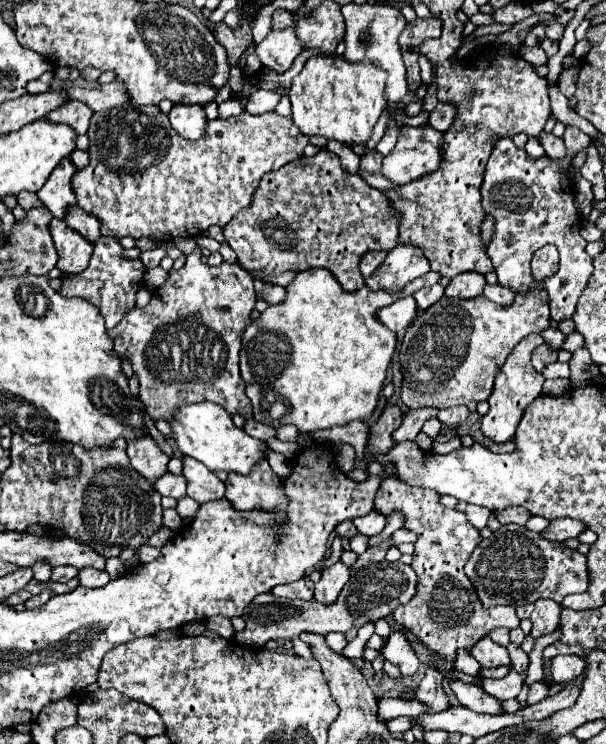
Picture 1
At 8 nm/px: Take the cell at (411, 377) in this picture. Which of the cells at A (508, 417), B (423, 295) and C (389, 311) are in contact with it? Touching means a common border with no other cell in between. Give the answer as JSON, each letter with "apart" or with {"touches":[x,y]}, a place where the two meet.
{"A":{"touches":[506,358]},"B":{"touches":[432,305]},"C":{"touches":[413,321]}}

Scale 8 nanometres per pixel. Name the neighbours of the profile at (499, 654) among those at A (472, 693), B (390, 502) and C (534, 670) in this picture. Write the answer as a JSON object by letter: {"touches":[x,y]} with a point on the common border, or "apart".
{"A":"apart","B":{"touches":[477,641]},"C":"apart"}

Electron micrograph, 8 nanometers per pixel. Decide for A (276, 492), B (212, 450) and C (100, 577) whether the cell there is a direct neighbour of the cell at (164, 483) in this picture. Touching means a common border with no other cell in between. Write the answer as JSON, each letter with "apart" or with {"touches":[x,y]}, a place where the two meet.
{"A":"apart","B":"apart","C":"apart"}

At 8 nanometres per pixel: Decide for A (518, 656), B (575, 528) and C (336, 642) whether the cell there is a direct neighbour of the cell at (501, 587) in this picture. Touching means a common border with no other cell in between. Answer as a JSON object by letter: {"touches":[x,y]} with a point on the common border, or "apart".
{"A":"apart","B":{"touches":[550,539]},"C":"apart"}

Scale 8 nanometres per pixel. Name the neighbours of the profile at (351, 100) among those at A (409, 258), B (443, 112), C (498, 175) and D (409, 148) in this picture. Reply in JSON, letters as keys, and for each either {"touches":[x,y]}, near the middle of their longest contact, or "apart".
{"A":"apart","B":"apart","C":"apart","D":"apart"}

